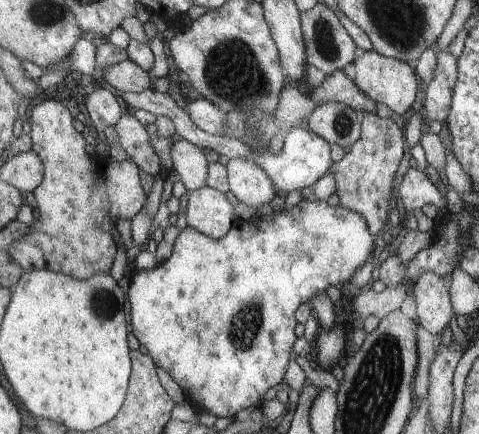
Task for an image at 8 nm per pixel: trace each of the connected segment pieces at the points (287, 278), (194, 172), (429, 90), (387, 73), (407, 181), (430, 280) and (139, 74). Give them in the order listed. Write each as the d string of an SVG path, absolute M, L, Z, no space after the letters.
M302 199L292 208L284 208L282 212L268 216L266 212L259 215L255 220L242 220L240 224L231 228L228 236L219 239L210 238L192 226L187 226L180 231L176 242L174 243L174 252L168 260L159 262L158 266L153 268L136 269L131 278L129 278L128 298L132 302L132 334L136 336L142 346L148 348L149 355L155 360L158 368L163 368L174 378L185 392L186 399L198 406L202 411L211 412L217 417L232 418L240 408L261 408L264 404L264 394L268 388L272 388L282 383L286 376L286 369L290 364L290 350L292 344L296 342L294 336L294 312L300 304L308 302L325 292L327 287L338 284L344 284L346 280L352 278L352 274L366 264L366 260L372 256L374 250L374 238L371 230L368 230L368 223L358 212L346 210L342 206L330 206L328 201Z
M172 138L171 158L173 168L188 192L205 186L209 163L203 149L182 138Z
M435 50L438 64L434 76L427 84L424 98L423 120L424 127L432 120L444 123L447 120L452 102L452 92L458 80L457 58L452 53Z
M374 49L362 52L353 64L356 68L354 80L356 86L359 86L360 90L363 90L364 94L370 96L374 102L386 104L390 110L400 115L404 115L404 112L414 104L418 92L418 78L416 78L417 72L414 72L410 64L378 54Z
M410 167L402 180L400 188L400 204L403 204L407 211L418 210L430 203L439 209L446 204L446 198L432 184L428 175L417 168Z
M424 272L416 280L412 291L416 301L418 325L433 335L442 334L452 318L451 294L448 294L448 286L444 284L442 276Z
M129 58L104 68L103 84L113 90L126 93L139 93L150 85L149 71L140 68Z

